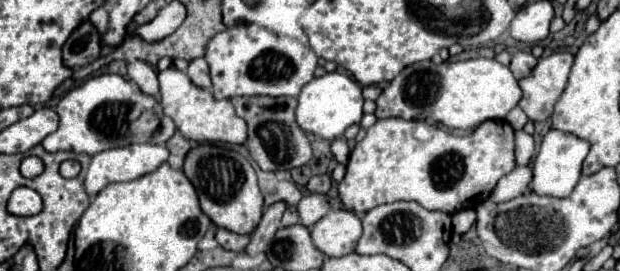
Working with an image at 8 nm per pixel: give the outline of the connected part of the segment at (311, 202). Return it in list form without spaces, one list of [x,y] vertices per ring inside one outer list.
[[[307,194],[299,200],[297,212],[299,212],[301,224],[313,226],[317,220],[321,220],[329,212],[329,202],[323,194]]]

